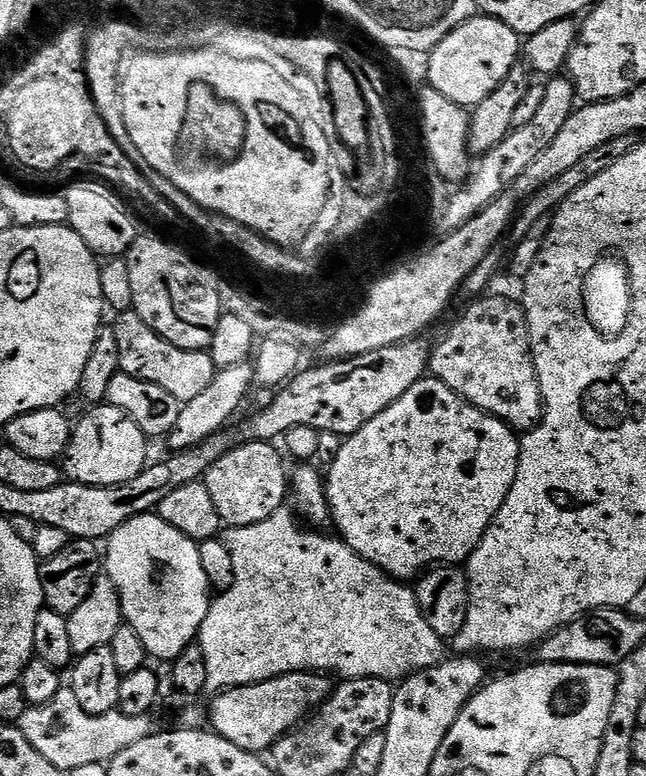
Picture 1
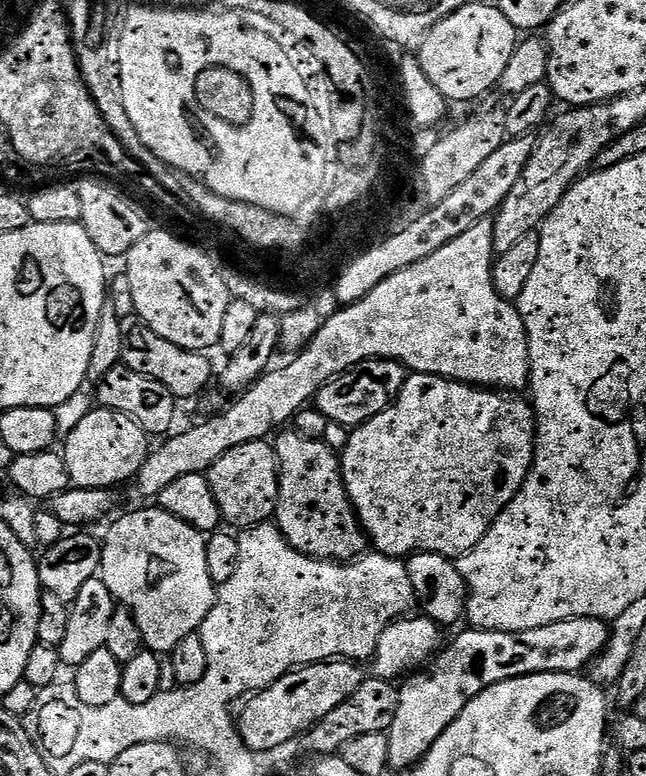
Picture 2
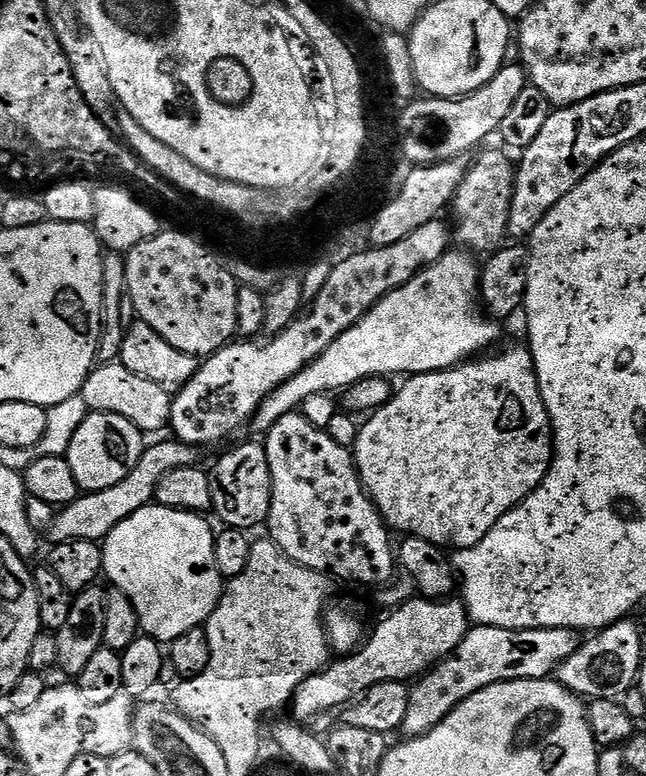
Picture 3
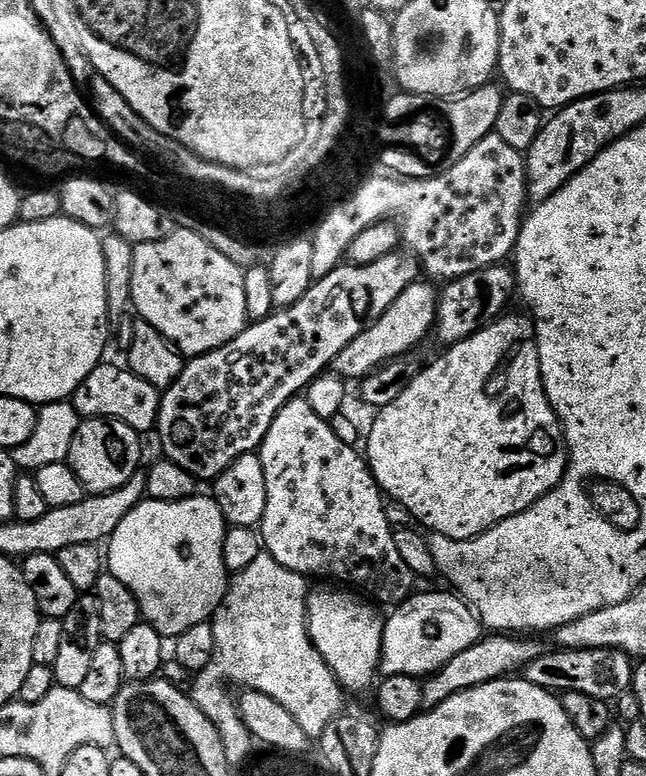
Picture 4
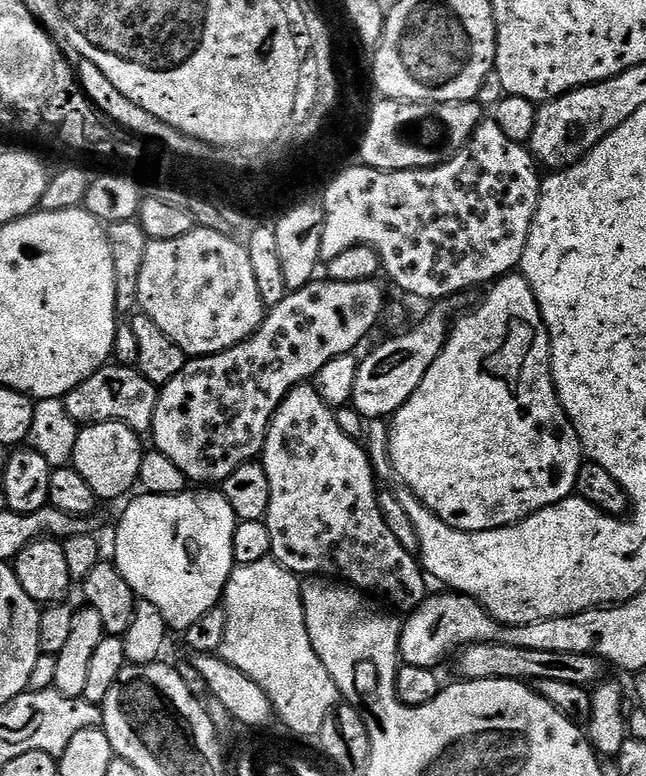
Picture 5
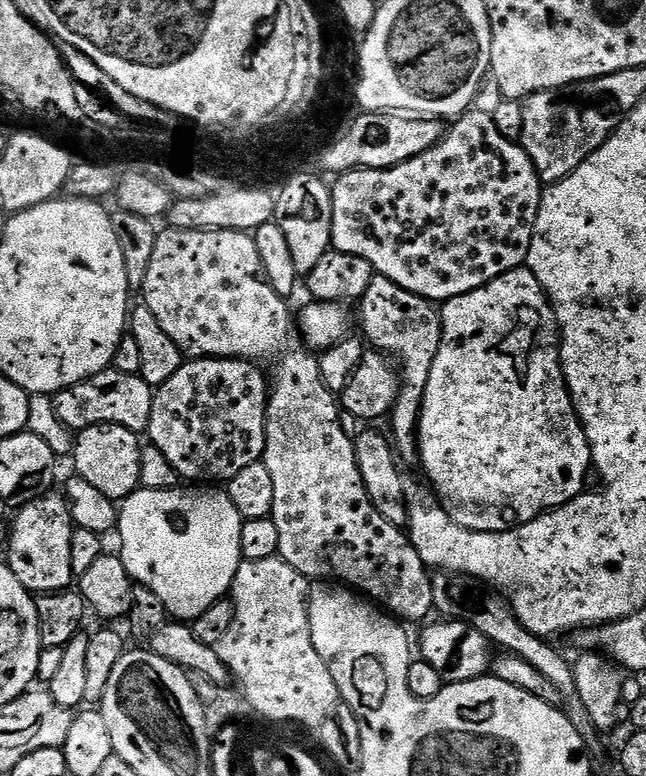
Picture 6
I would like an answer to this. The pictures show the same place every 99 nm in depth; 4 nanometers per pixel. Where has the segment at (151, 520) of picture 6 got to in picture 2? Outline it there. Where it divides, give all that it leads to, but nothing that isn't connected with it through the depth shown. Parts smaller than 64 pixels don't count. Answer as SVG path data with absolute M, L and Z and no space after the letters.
M158 506L152 508L140 508L137 512L128 512L121 520L116 520L112 524L112 529L108 532L108 537L103 537L102 543L104 553L102 554L102 562L100 563L100 576L106 582L106 586L110 590L117 602L123 607L128 608L134 614L134 622L138 622L138 630L142 630L142 638L144 639L144 647L147 651L157 654L170 654L174 650L174 646L178 646L178 642L182 642L182 638L186 638L190 634L200 631L202 622L210 614L210 610L216 605L217 585L213 584L210 578L210 570L206 570L206 546L204 545L205 533L194 530L186 522L182 522L178 518L174 518L174 514L164 512Z

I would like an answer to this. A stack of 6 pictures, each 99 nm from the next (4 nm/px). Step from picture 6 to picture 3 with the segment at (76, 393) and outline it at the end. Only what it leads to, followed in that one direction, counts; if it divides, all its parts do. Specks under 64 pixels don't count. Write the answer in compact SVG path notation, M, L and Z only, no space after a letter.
M119 362L97 363L81 386L79 396L86 402L89 412L118 414L145 434L160 432L163 428L165 431L172 422L173 393L158 386L158 382L150 382L150 378L141 378L126 370L126 366Z

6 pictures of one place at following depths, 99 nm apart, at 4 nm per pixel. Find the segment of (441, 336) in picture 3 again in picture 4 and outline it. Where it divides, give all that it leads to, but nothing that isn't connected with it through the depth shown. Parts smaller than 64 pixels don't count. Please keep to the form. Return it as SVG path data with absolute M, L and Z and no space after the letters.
M409 283L402 290L402 294L394 298L394 306L390 306L390 310L382 314L382 318L378 318L365 328L362 334L358 334L358 338L354 338L354 342L350 342L350 346L346 346L346 350L342 350L342 354L338 354L334 365L335 375L344 377L348 382L353 382L352 380L360 382L388 361L419 349L419 344L427 338L428 334L430 336L436 327L438 297L437 289L432 289L431 283L428 283L429 285L420 283Z

